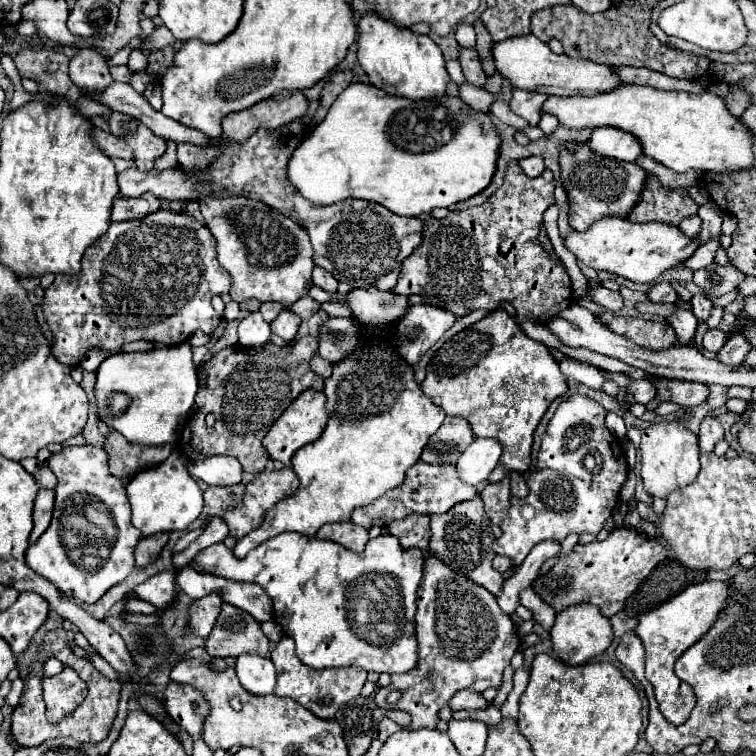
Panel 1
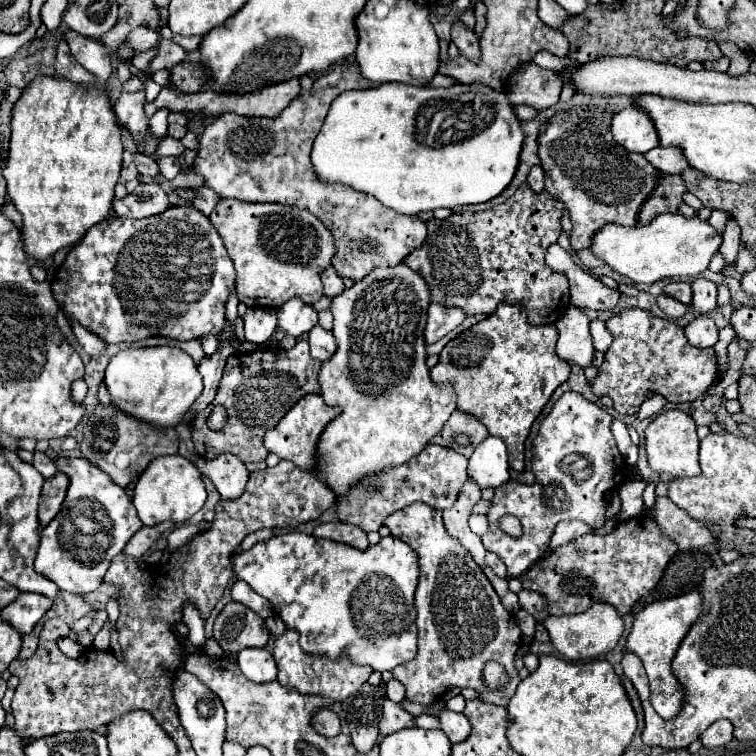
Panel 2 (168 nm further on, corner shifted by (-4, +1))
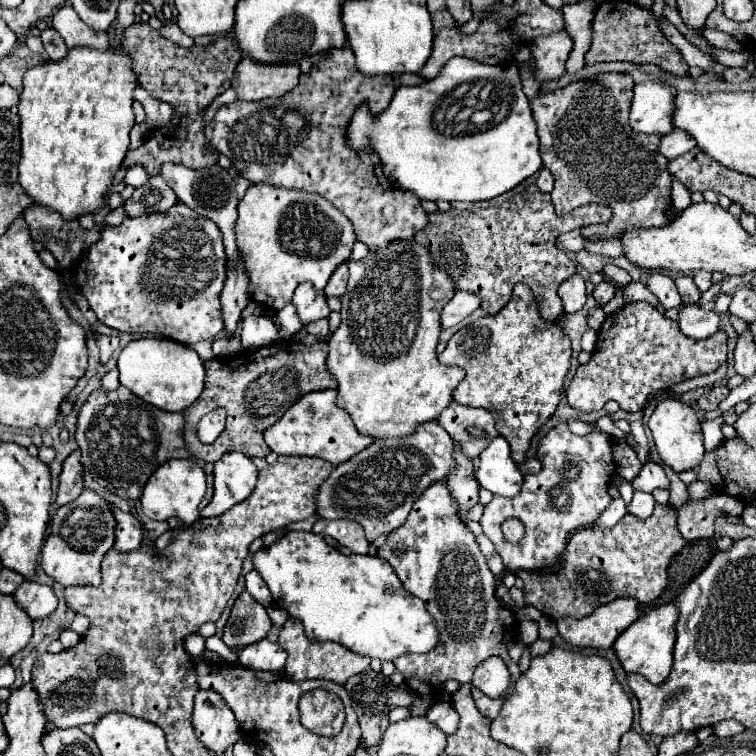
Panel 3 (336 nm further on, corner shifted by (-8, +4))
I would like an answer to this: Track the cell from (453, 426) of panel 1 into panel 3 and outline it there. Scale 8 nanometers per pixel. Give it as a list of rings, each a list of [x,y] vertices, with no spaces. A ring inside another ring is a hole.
[[[453,401],[439,415],[439,425],[451,435],[451,439],[463,445],[469,459],[479,457],[491,439],[499,435],[495,429],[495,419],[487,409],[465,407],[457,401]]]

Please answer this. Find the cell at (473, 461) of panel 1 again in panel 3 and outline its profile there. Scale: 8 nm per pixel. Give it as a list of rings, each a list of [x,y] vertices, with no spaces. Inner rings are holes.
[[[495,437],[479,455],[477,481],[487,491],[503,497],[515,497],[521,491],[523,475],[509,455],[509,443],[505,437]]]

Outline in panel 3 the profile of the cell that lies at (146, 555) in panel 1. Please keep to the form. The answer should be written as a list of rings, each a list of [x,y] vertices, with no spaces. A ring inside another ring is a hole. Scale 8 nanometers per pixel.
[[[111,507],[115,515],[115,549],[119,551],[131,551],[141,545],[143,539],[143,527],[131,513],[125,513],[117,507]]]

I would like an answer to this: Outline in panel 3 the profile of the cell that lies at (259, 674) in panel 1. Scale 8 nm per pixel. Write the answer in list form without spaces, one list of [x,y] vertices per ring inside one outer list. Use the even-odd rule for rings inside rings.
[[[261,639],[253,645],[247,645],[239,653],[239,661],[243,667],[253,671],[283,671],[287,653],[283,653],[283,649],[277,643]]]

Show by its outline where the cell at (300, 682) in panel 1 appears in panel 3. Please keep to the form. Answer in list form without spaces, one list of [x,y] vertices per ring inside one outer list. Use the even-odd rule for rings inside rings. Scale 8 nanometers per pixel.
[[[289,617],[285,621],[285,625],[281,627],[279,645],[289,655],[287,665],[285,665],[285,673],[293,681],[299,681],[299,679],[331,679],[331,681],[343,685],[349,677],[367,671],[369,669],[369,661],[371,661],[365,655],[351,653],[347,647],[343,647],[339,643],[331,643],[331,641],[309,641],[305,637],[303,625],[299,625],[299,621],[295,617]]]

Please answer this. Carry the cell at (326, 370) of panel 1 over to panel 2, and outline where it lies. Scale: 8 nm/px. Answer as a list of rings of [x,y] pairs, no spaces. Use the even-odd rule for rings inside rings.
[[[319,324],[309,332],[309,344],[311,344],[311,356],[315,360],[321,360],[321,362],[329,360],[335,354],[335,348],[337,348],[333,334]]]

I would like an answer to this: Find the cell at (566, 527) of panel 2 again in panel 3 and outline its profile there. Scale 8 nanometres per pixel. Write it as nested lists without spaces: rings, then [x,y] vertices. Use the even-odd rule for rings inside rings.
[[[617,497],[611,501],[611,505],[601,513],[601,517],[593,525],[595,527],[613,527],[625,513],[627,513],[625,501],[623,501],[623,497]]]

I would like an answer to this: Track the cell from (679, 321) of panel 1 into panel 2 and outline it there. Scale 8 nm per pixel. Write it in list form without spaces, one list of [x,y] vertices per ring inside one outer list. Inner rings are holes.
[[[661,294],[661,296],[659,296],[657,304],[659,304],[659,308],[661,308],[661,310],[671,318],[671,320],[683,318],[683,316],[685,316],[685,312],[689,310],[689,306],[681,304],[681,302],[677,302],[677,300],[671,300],[671,298],[669,298],[669,296],[665,296],[665,294]]]

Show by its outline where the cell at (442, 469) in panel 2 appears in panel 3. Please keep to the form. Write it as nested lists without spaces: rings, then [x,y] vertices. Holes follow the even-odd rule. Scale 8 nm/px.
[[[437,419],[427,421],[419,425],[419,429],[407,437],[395,439],[387,437],[381,441],[375,441],[349,461],[337,465],[329,477],[321,483],[317,495],[315,495],[315,513],[325,519],[349,519],[363,527],[367,541],[375,541],[383,533],[391,533],[397,527],[401,527],[413,507],[413,503],[421,497],[421,493],[435,481],[447,481],[451,473],[451,449],[453,439],[449,433],[437,423]]]

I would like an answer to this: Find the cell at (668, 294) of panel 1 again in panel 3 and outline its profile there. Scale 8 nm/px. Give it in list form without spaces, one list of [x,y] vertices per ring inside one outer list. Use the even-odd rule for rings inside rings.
[[[687,275],[685,277],[677,277],[675,285],[677,285],[677,291],[679,291],[683,303],[697,303],[701,299],[701,291],[695,287],[691,277],[687,277]]]

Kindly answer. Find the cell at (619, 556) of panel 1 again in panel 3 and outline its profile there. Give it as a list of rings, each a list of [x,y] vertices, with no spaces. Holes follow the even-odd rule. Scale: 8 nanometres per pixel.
[[[657,503],[649,519],[627,513],[613,529],[579,529],[569,539],[557,573],[517,571],[515,575],[525,583],[525,603],[539,609],[545,617],[583,619],[599,605],[619,597],[635,597],[639,603],[657,599],[667,585],[667,565],[671,557],[685,547],[685,539],[681,537],[677,529],[677,511],[671,505]]]

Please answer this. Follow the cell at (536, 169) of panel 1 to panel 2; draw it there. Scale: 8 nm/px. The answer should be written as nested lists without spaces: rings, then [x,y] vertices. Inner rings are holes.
[[[533,166],[529,176],[527,176],[527,184],[535,190],[535,192],[541,192],[543,190],[543,178],[545,178],[545,172],[541,166]]]

